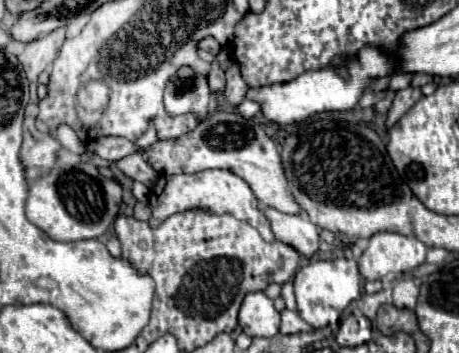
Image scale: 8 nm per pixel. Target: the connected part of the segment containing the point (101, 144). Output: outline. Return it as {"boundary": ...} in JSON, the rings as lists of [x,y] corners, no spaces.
{"boundary":[[[101,137],[101,139],[95,139],[87,145],[87,149],[95,151],[101,159],[107,159],[111,163],[127,157],[127,155],[133,155],[133,153],[141,153],[141,147],[135,145],[133,141],[129,139],[123,139],[123,137]]]}

